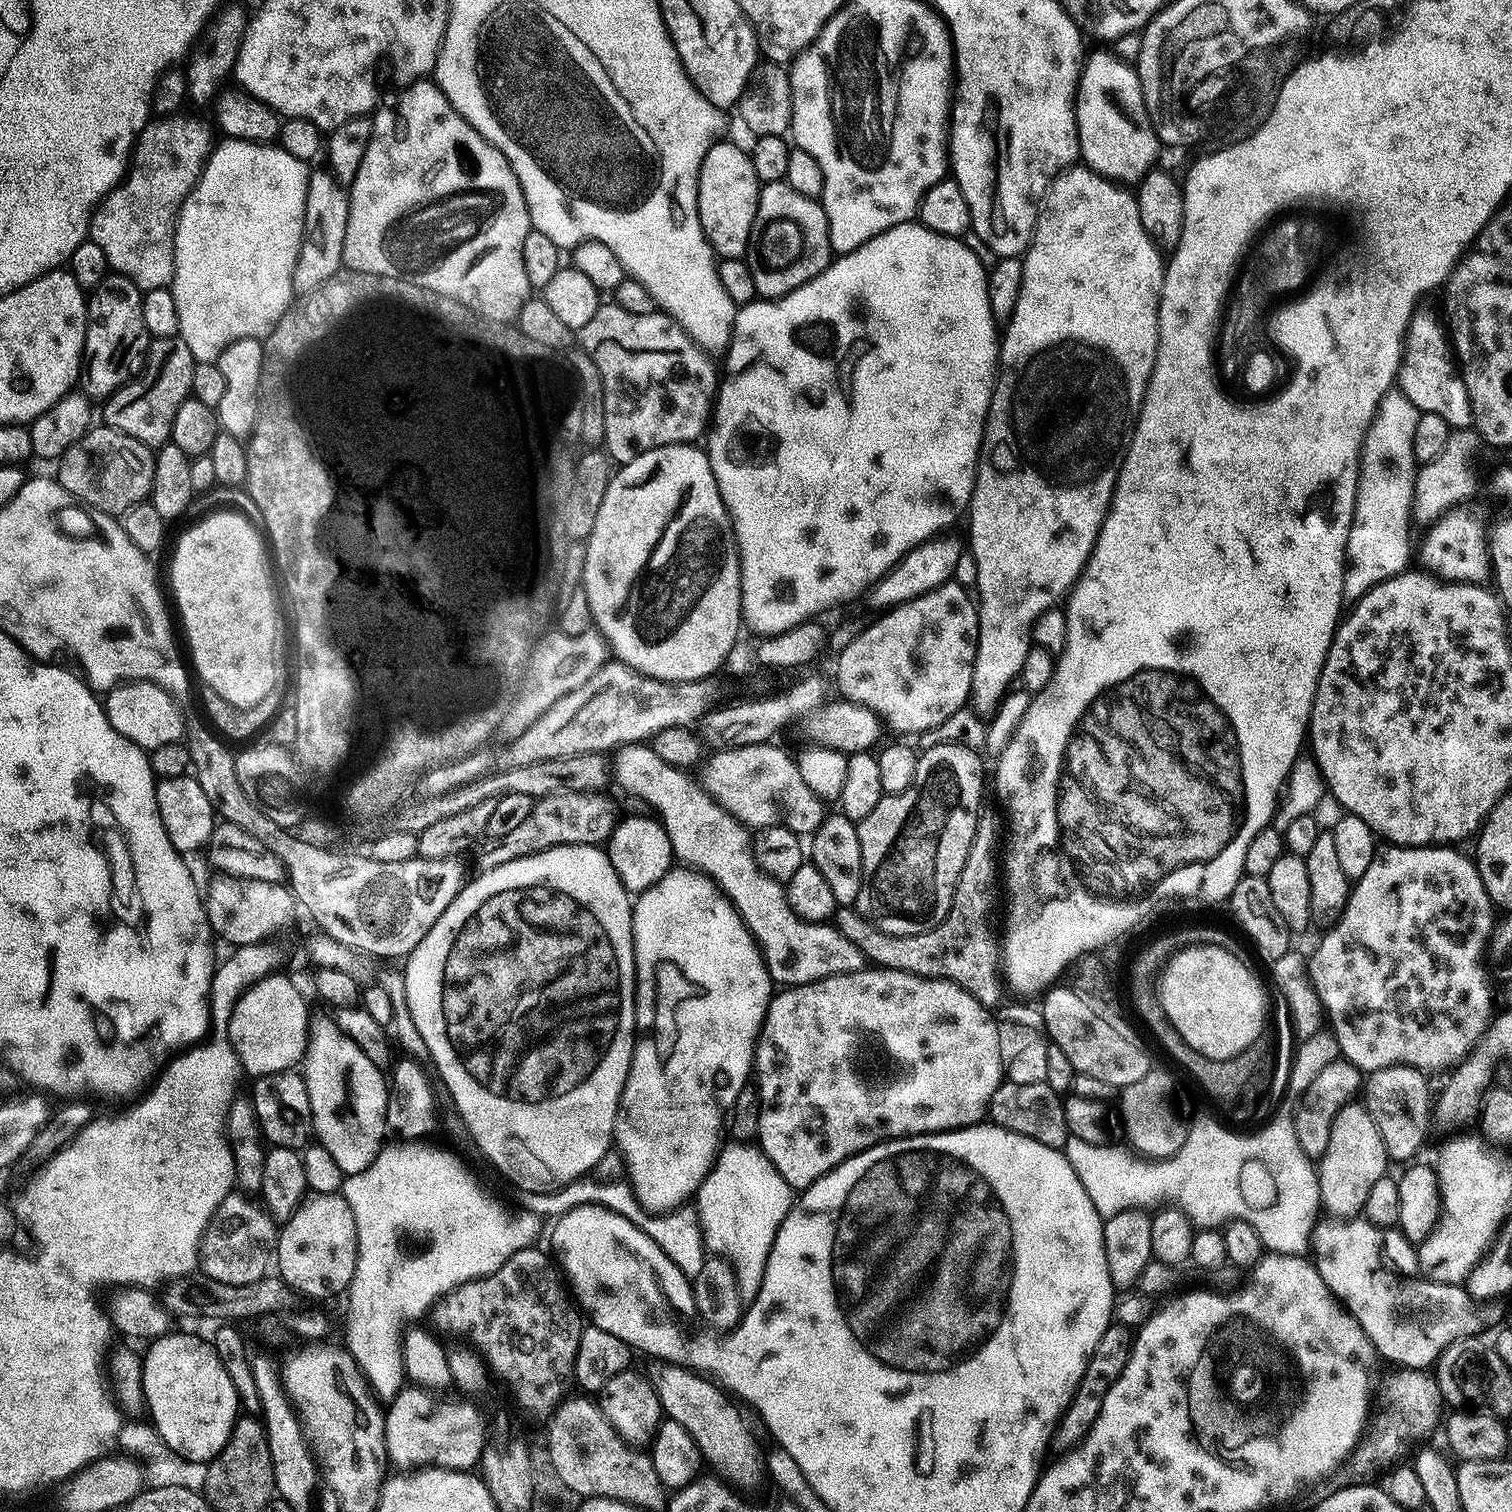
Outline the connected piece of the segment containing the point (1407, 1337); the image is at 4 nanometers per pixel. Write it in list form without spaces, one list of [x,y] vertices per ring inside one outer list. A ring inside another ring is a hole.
[[[1328,1218],[1325,1221],[1325,1224],[1324,1221],[1317,1223],[1310,1245],[1318,1274],[1322,1274],[1322,1282],[1326,1282],[1336,1299],[1356,1319],[1358,1326],[1366,1330],[1366,1338],[1370,1338],[1383,1359],[1385,1356],[1390,1363],[1401,1364],[1399,1367],[1404,1370],[1431,1369],[1451,1342],[1444,1340],[1444,1344],[1440,1344],[1440,1348],[1428,1356],[1428,1312],[1432,1312],[1432,1304],[1428,1304],[1428,1288],[1437,1288],[1440,1284],[1417,1274],[1417,1249],[1396,1228],[1380,1228],[1363,1218],[1341,1222]]]

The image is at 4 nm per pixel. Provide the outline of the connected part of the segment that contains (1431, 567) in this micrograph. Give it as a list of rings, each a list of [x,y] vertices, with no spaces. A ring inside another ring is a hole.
[[[1457,506],[1438,517],[1433,524],[1427,529],[1428,532],[1424,536],[1424,541],[1419,541],[1418,544],[1418,560],[1422,565],[1425,573],[1439,578],[1444,582],[1451,582],[1453,584],[1477,584],[1483,585],[1484,579],[1493,575],[1492,554],[1490,551],[1490,532],[1489,529],[1484,529],[1484,520],[1476,512],[1471,512],[1468,506]]]

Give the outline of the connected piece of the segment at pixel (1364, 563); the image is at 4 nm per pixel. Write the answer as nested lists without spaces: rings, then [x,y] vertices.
[[[1389,390],[1380,399],[1376,417],[1364,435],[1364,448],[1360,451],[1360,484],[1356,488],[1356,509],[1348,535],[1345,601],[1359,601],[1376,584],[1399,576],[1409,567],[1408,559],[1411,556],[1413,559],[1412,499],[1418,471],[1414,458],[1414,430],[1421,415],[1403,392]]]

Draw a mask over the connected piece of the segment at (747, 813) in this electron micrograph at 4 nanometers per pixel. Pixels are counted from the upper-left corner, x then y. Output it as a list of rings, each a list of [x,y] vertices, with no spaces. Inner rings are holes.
[[[769,742],[713,751],[712,757],[703,761],[699,783],[735,820],[749,829],[782,827],[797,834],[811,834],[825,818],[825,801],[806,786],[797,761],[774,745]],[[736,760],[744,761],[739,764]]]

